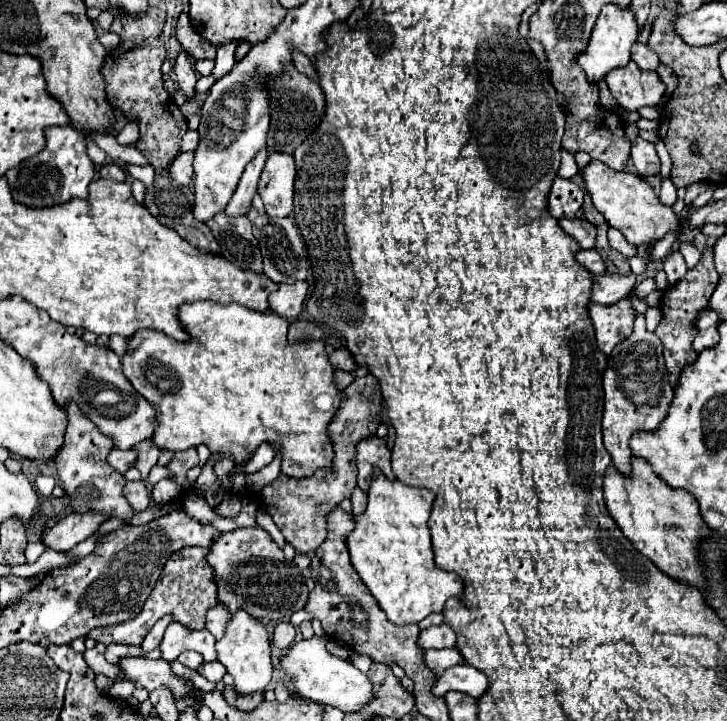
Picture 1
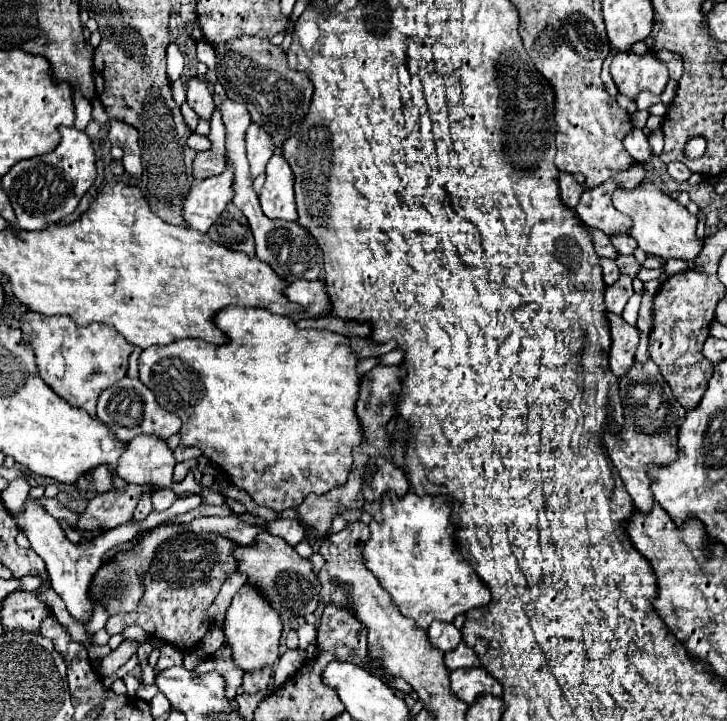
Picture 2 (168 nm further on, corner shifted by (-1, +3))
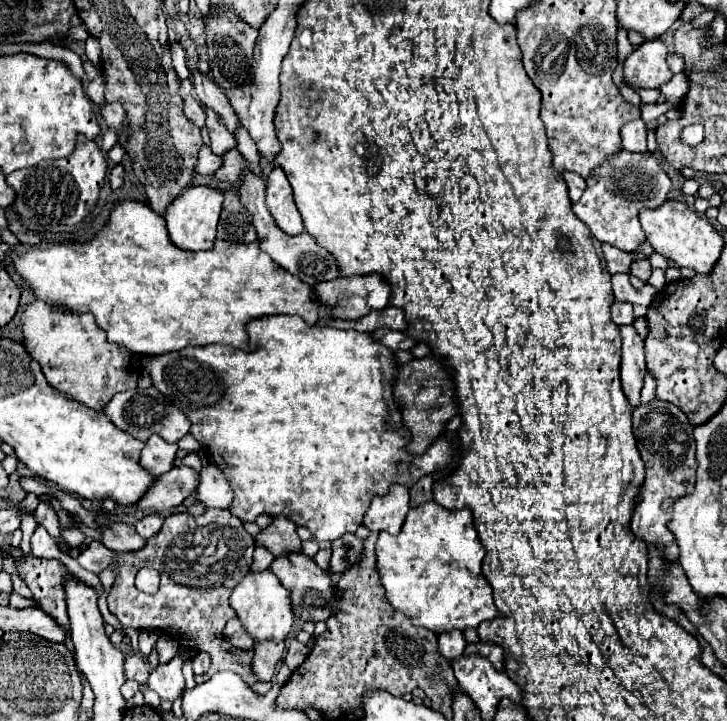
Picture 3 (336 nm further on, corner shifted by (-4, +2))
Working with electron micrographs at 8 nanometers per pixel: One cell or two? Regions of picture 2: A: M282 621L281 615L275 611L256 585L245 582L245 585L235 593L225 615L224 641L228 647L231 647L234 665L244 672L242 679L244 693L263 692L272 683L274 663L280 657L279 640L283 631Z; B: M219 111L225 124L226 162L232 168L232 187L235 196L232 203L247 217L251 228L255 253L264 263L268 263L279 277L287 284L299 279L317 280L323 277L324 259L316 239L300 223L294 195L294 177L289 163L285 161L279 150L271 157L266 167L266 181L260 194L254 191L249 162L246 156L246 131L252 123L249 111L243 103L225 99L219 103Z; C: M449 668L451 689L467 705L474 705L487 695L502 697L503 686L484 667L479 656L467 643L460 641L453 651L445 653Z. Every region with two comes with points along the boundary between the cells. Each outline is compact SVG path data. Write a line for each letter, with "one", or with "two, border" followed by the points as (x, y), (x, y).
A: two, border (273, 666), (265, 665), (255, 670), (246, 670), (244, 672)
B: two, border (258, 194), (260, 206), (269, 217), (297, 222)
C: two, border (480, 666), (459, 667), (451, 672)

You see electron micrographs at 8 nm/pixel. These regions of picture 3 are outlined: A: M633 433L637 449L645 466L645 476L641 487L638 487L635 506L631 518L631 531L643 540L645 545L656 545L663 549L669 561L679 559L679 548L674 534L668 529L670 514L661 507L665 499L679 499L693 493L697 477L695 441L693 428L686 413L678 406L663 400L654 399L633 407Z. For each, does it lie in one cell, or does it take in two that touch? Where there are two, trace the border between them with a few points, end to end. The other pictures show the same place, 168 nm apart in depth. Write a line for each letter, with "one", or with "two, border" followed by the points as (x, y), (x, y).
A: one

